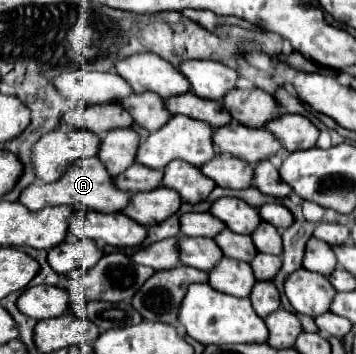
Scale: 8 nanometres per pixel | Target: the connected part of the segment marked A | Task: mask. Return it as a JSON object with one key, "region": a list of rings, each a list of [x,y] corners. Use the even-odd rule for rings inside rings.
{"region":[[[82,158],[76,160],[56,182],[44,184],[34,182],[22,190],[18,202],[22,202],[28,210],[42,210],[46,206],[86,206],[96,212],[120,212],[128,204],[128,192],[118,190],[112,184],[112,176],[106,172],[104,164],[98,158]]]}

